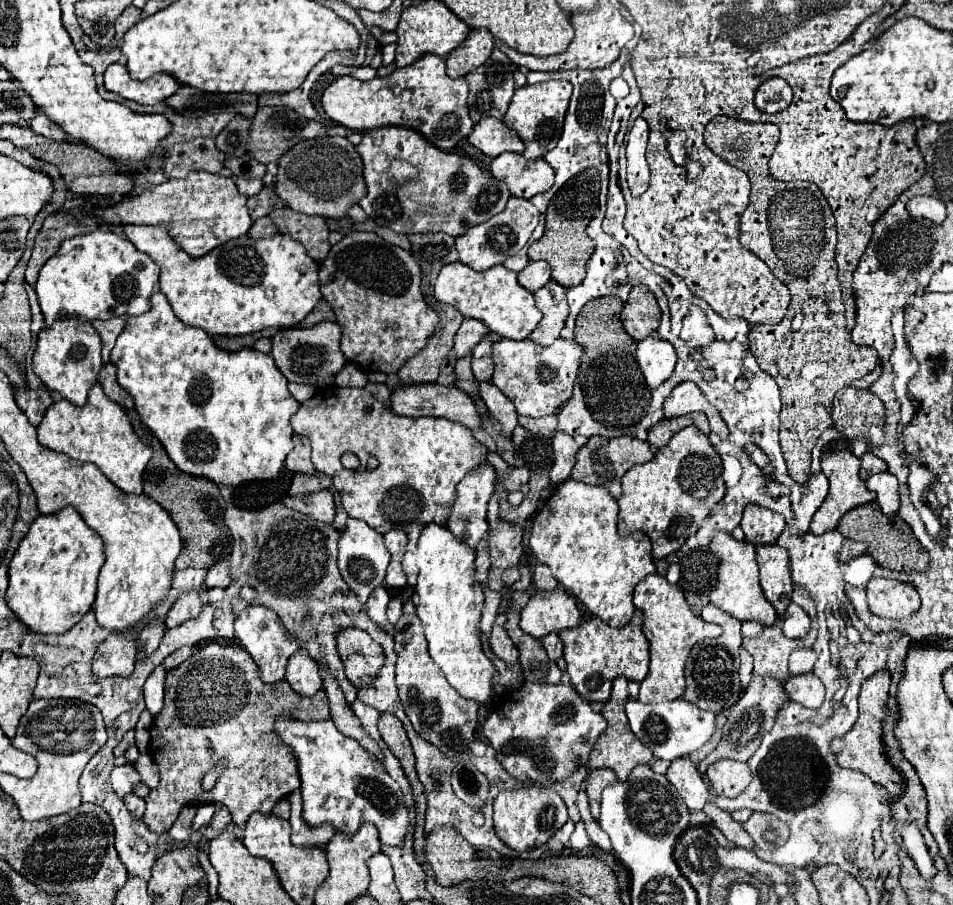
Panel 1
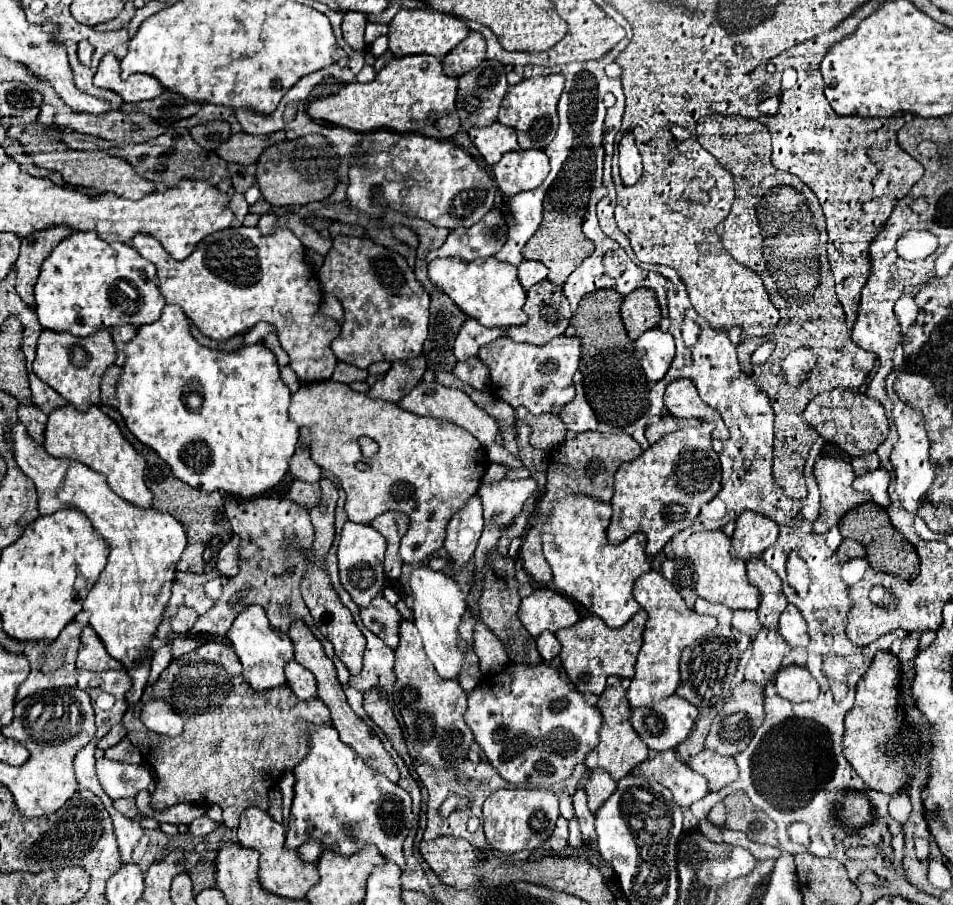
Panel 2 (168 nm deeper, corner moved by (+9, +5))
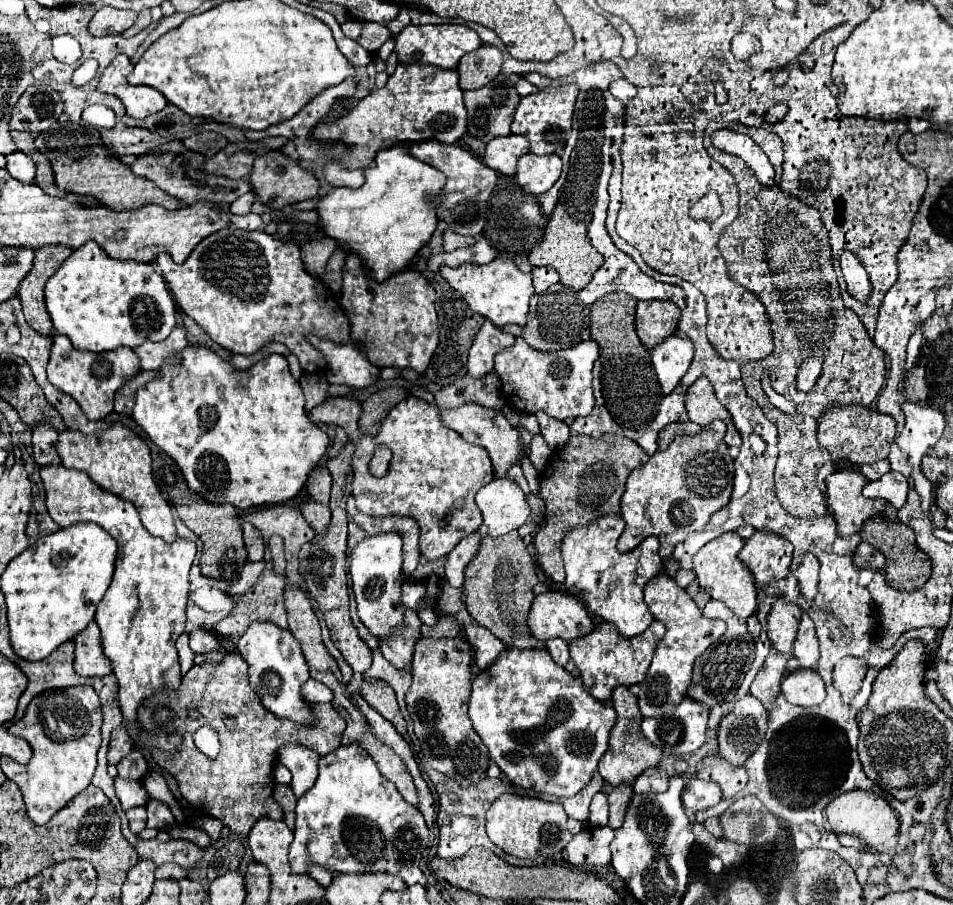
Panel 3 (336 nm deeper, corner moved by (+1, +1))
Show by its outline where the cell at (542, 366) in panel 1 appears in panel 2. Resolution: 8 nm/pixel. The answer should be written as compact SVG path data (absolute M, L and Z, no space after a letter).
M500 336L488 346L482 346L478 350L478 358L490 370L494 394L512 408L526 406L532 414L542 414L550 412L554 406L564 406L574 398L572 376L580 362L578 336L556 336L544 346L518 344L510 336Z

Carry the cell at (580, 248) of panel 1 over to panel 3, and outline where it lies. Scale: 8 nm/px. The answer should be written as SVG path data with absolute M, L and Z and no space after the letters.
M560 192L558 204L554 208L554 212L550 214L550 222L546 226L546 234L542 238L542 242L538 246L534 246L534 250L530 250L528 254L528 262L532 266L552 266L558 276L560 282L572 290L582 290L590 278L594 276L594 272L602 266L602 256L590 246L590 240L586 236L586 228L590 224L590 216L592 216L592 206L586 204L586 194L584 192Z

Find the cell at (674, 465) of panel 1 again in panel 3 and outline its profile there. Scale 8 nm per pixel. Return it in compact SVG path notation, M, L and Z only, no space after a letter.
M714 420L696 436L678 436L666 450L658 450L642 468L628 476L622 496L622 518L626 528L618 538L618 550L630 552L644 538L656 536L660 540L660 556L670 558L674 546L684 542L694 530L702 530L710 516L730 502L734 460L724 444L726 424Z

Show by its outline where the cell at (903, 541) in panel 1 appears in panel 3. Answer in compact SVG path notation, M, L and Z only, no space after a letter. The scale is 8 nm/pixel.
M876 516L870 522L866 522L866 526L862 528L860 534L862 534L862 540L870 542L878 550L882 550L882 554L886 556L886 580L888 580L888 584L892 588L902 590L902 592L918 590L930 578L930 572L932 572L930 558L916 546L914 530L908 528L906 524L902 524L902 522L888 522L888 520Z

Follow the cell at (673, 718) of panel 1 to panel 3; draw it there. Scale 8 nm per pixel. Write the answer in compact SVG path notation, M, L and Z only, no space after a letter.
M684 698L668 718L644 718L642 734L666 754L690 754L706 740L708 708L692 698Z

